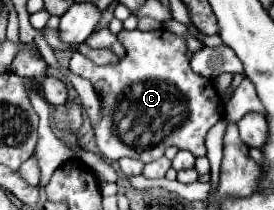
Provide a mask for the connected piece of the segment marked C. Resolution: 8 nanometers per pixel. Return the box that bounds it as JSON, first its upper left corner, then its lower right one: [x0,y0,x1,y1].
[69,30,225,164]

